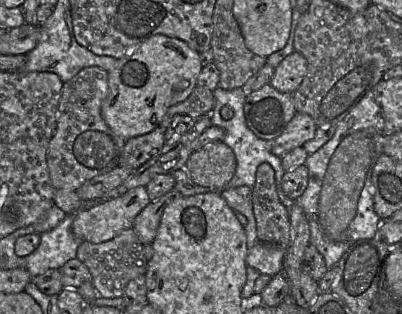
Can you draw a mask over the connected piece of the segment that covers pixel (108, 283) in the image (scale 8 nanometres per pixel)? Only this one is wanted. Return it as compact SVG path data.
M132 228L100 244L83 241L77 249L76 257L90 271L92 283L103 298L123 297L131 280L146 275L149 262L144 256L144 245Z

